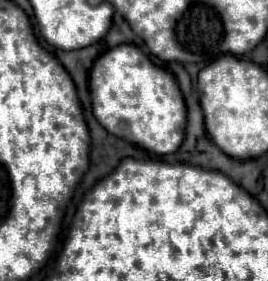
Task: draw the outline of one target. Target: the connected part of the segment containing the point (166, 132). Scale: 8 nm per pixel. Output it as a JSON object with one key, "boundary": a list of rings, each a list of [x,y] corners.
{"boundary":[[[121,44],[101,54],[91,70],[93,114],[99,124],[131,144],[153,154],[173,154],[185,136],[187,110],[179,84],[173,74],[155,66],[137,46]]]}

